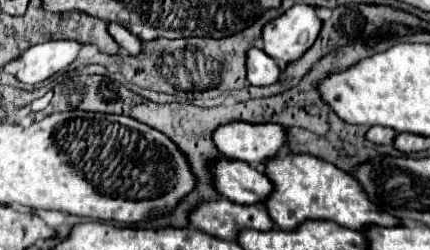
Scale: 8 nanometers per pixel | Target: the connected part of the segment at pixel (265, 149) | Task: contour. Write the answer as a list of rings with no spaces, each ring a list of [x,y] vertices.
[[[235,119],[213,131],[211,137],[221,155],[253,165],[265,163],[265,159],[279,153],[279,147],[285,145],[285,127],[273,123],[253,125]]]

